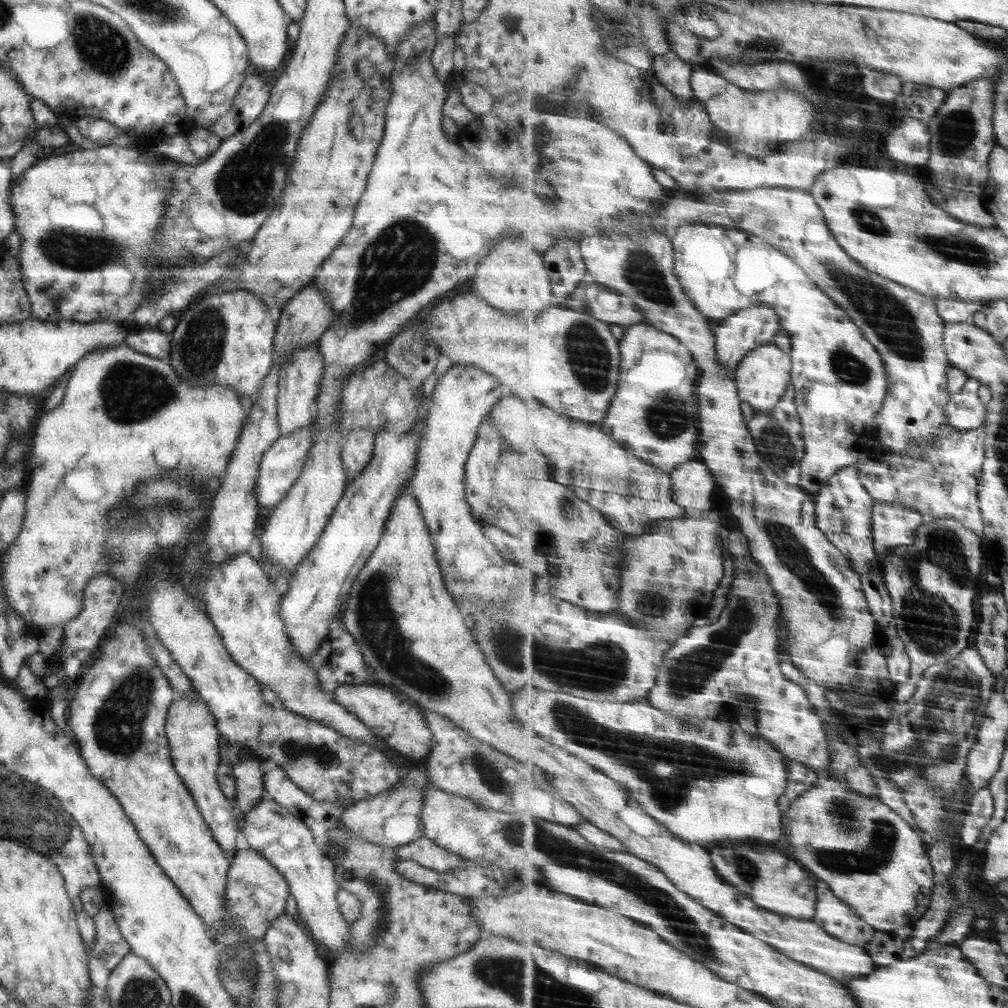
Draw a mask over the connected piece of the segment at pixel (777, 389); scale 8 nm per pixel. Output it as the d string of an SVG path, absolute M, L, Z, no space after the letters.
M778 343L764 344L748 353L746 360L736 370L742 401L751 404L756 413L772 413L778 408L782 397L786 396L793 380L793 354L786 352Z

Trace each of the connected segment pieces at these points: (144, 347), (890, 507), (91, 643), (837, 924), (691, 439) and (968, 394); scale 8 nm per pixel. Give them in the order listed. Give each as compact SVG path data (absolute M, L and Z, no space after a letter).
M128 331L125 336L126 345L136 352L167 360L170 356L170 334L162 331Z
M876 501L874 506L874 532L876 532L876 544L878 550L886 548L886 552L890 552L888 546L900 546L905 544L914 544L916 540L916 531L918 526L924 524L926 516L916 510L907 506L906 504L893 504L892 502Z
M98 575L96 578L90 580L90 584L86 586L84 590L84 602L82 602L82 612L64 624L64 644L62 644L62 652L54 656L54 661L62 661L67 658L68 655L74 654L78 656L79 653L92 652L97 650L102 641L107 637L110 630L117 623L114 615L116 615L116 610L118 610L118 604L122 600L122 595L124 594L124 585L112 578L112 576L102 576Z
M821 881L818 886L818 893L821 894L821 897L819 898L817 917L814 920L822 928L830 930L830 934L834 934L836 938L842 938L844 942L850 942L850 944L856 944L856 946L866 946L868 940L870 942L874 940L876 928L872 924L868 924L858 910L852 907L849 902L834 893L827 882Z
M648 324L630 326L621 340L621 385L610 413L601 426L606 434L620 442L634 457L643 459L660 471L674 472L680 466L697 461L700 447L700 401L698 364L693 351L673 333Z
M970 378L970 381L964 385L964 388L953 395L953 400L949 406L949 425L957 430L973 430L985 427L988 421L988 404L984 404L978 395L978 390L982 386L982 382L976 378Z

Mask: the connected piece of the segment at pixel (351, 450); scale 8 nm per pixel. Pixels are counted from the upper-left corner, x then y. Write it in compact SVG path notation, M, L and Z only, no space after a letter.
M355 429L340 438L342 465L350 481L370 465L375 448L375 438L367 429Z

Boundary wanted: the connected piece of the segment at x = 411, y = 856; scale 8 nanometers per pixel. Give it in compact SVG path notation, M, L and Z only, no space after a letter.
M422 835L408 844L398 846L396 851L400 859L412 860L439 873L454 871L462 865L461 857L438 846L426 835Z

